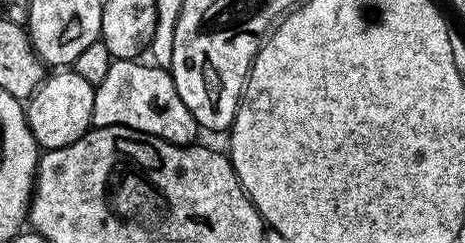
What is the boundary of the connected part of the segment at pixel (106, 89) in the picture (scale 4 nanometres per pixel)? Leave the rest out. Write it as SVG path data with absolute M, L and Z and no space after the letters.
M117 59L112 62L105 81L101 81L101 85L95 88L92 124L97 127L128 127L170 143L194 144L195 134L200 134L201 128L193 113L189 113L185 101L181 101L175 83L171 80L170 70L143 62L133 59Z

